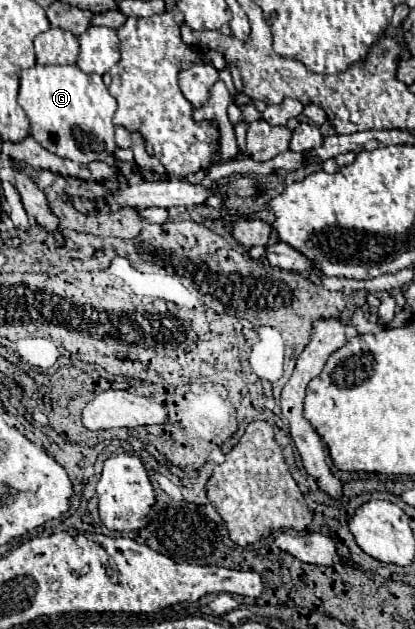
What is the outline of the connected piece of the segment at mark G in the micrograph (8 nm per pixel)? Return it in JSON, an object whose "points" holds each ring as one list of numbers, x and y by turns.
{"points":[[35,64,33,68,27,68,21,72,21,90,19,90,19,104,25,110,29,122,31,122,31,136,49,152,69,158,73,162,93,162,93,160,105,160,113,154,117,148,115,136,113,136,113,114,117,110,115,98,107,92,107,86,103,84,99,74,85,74,79,70,79,66,41,66]]}

